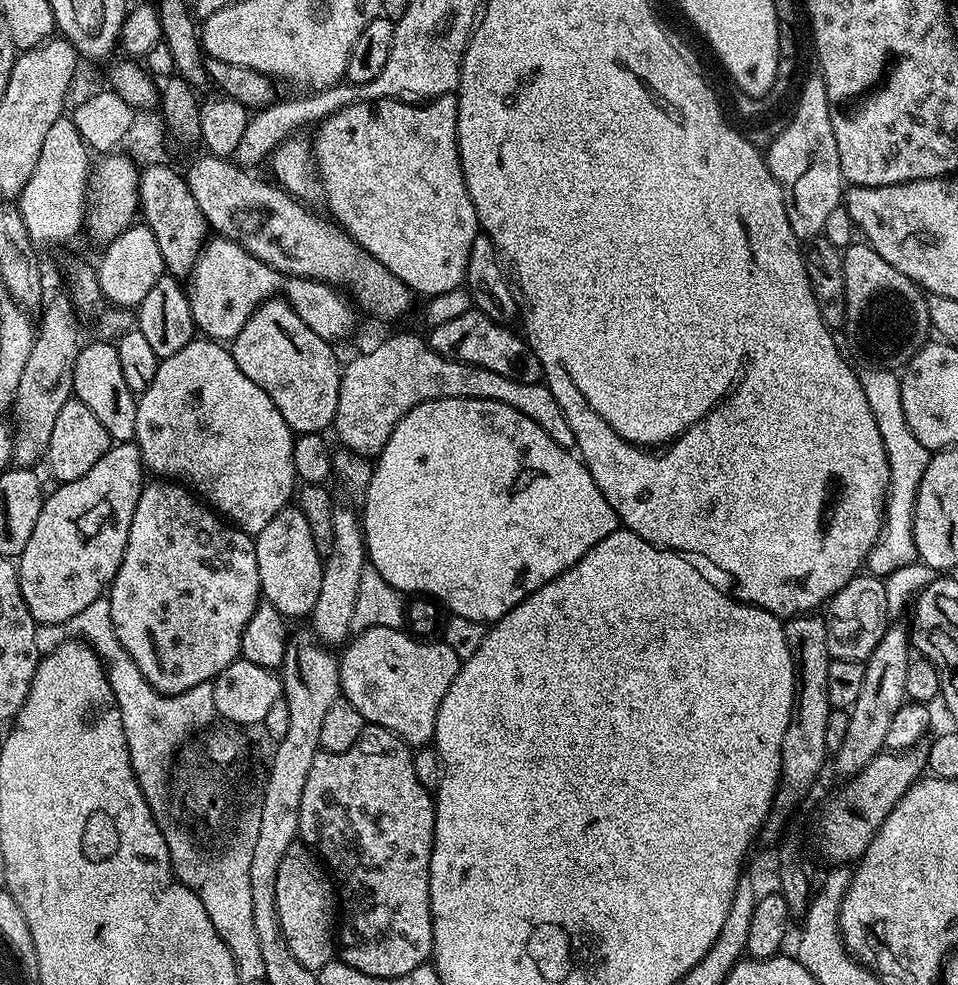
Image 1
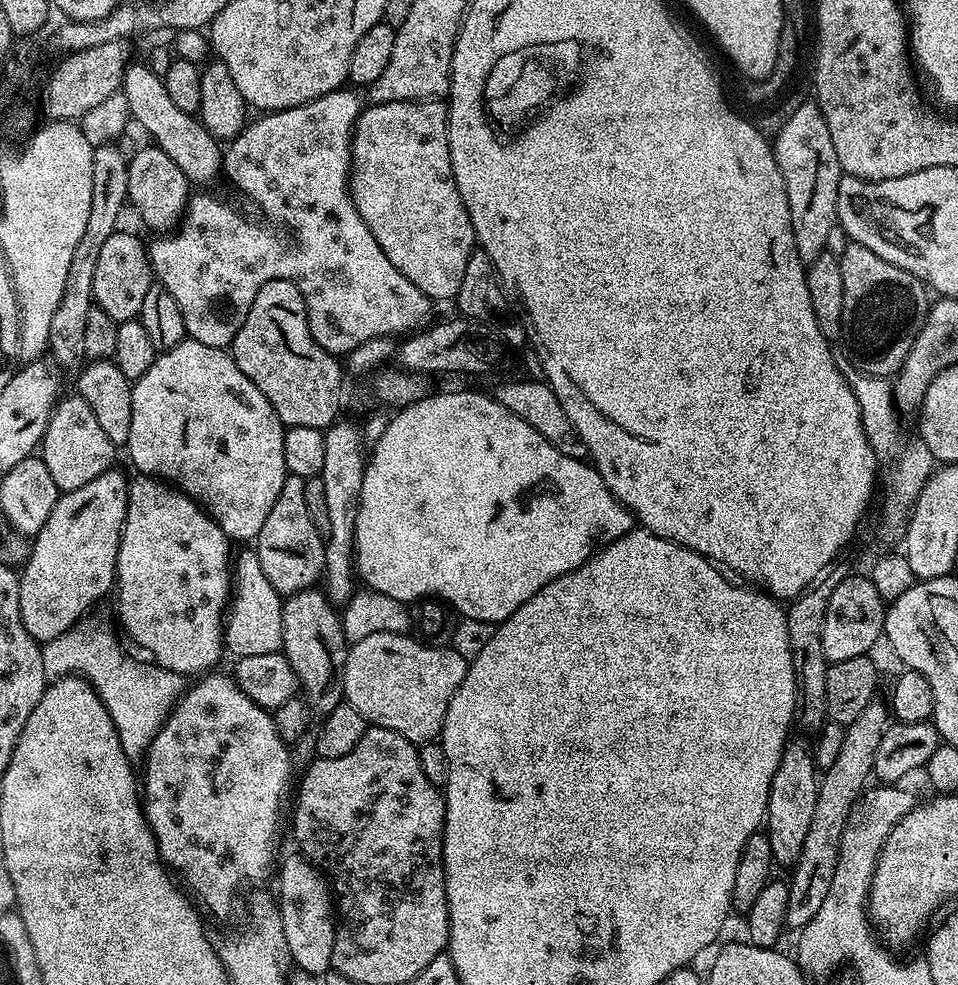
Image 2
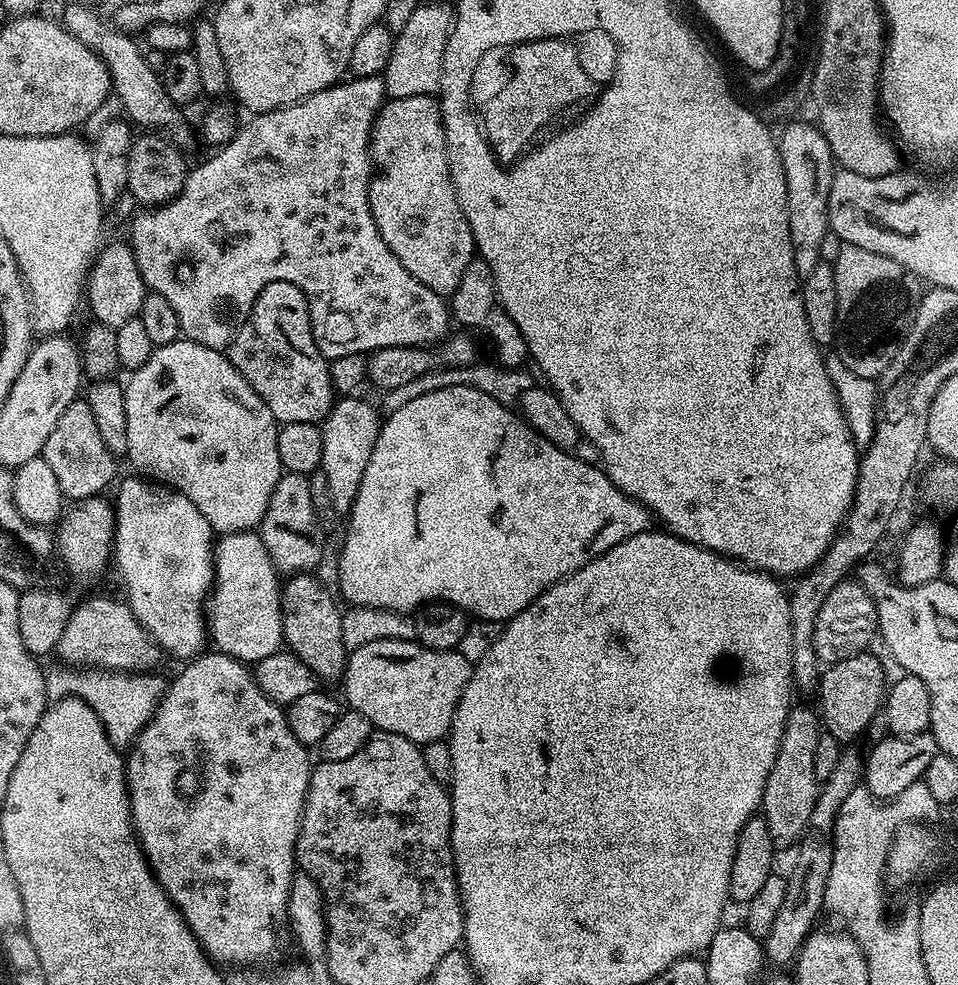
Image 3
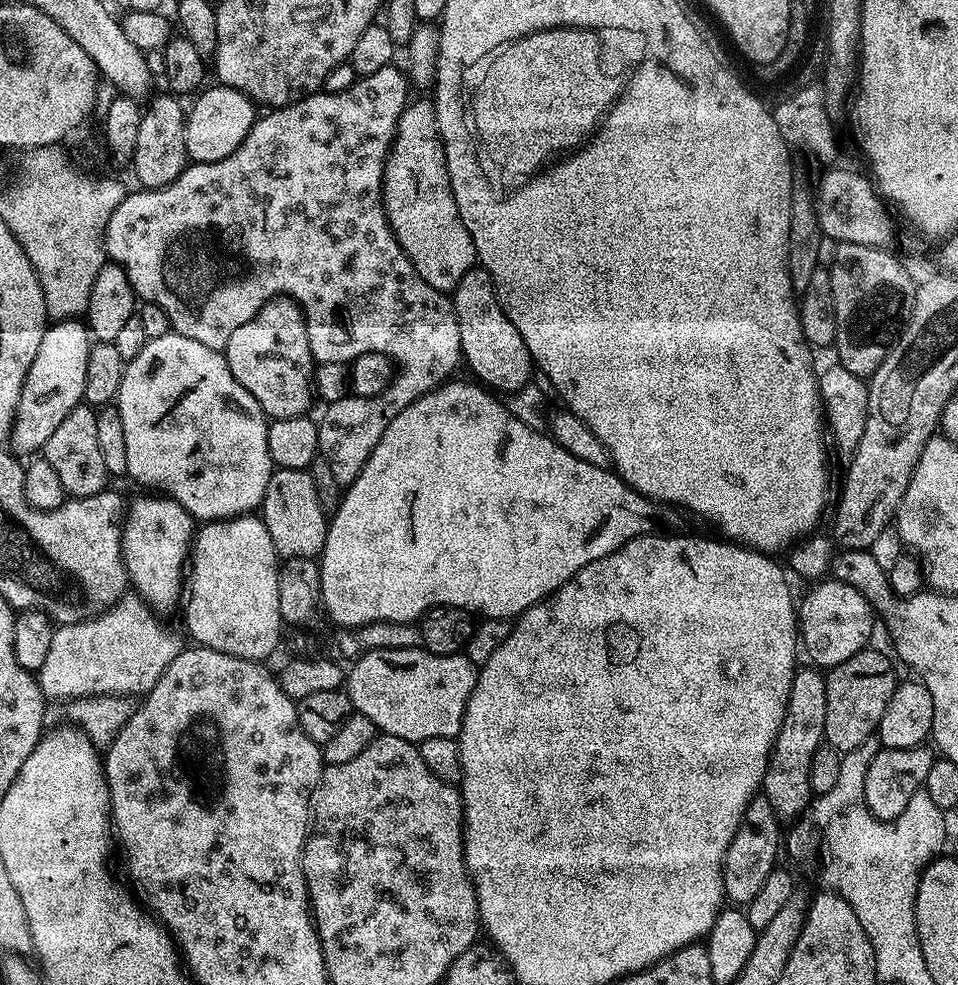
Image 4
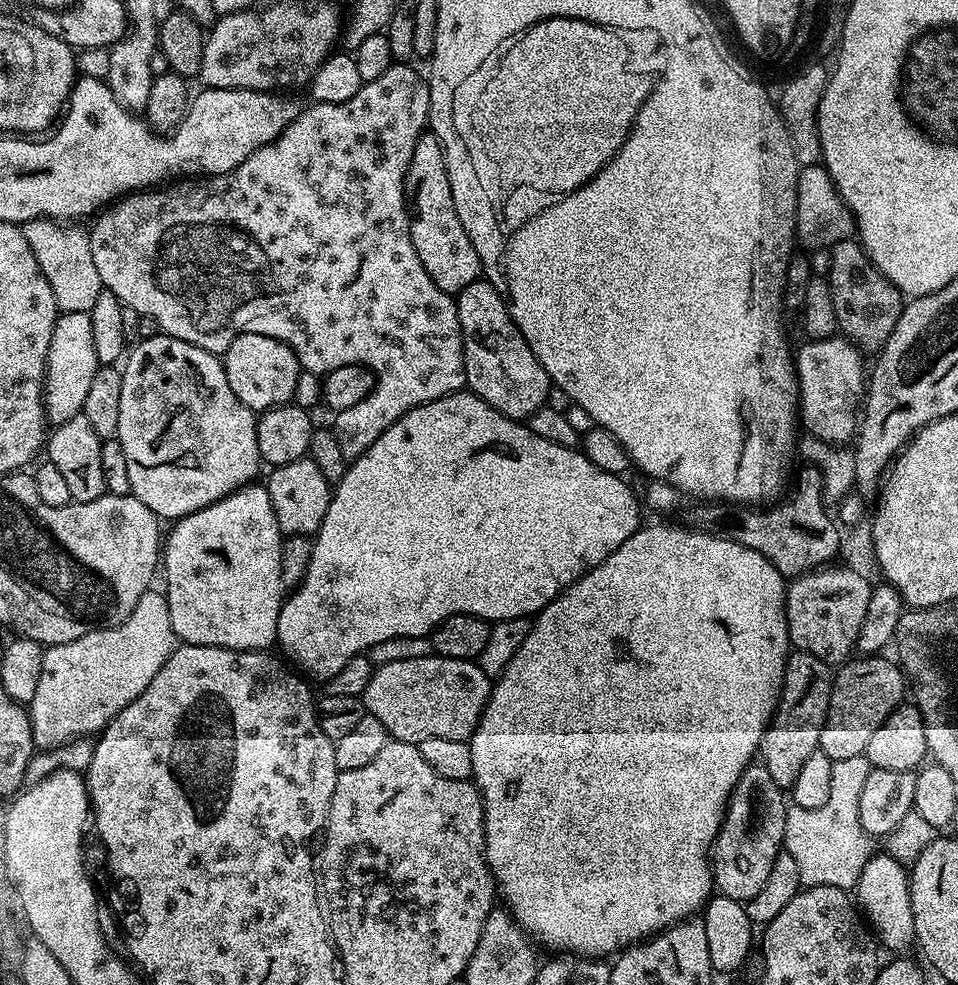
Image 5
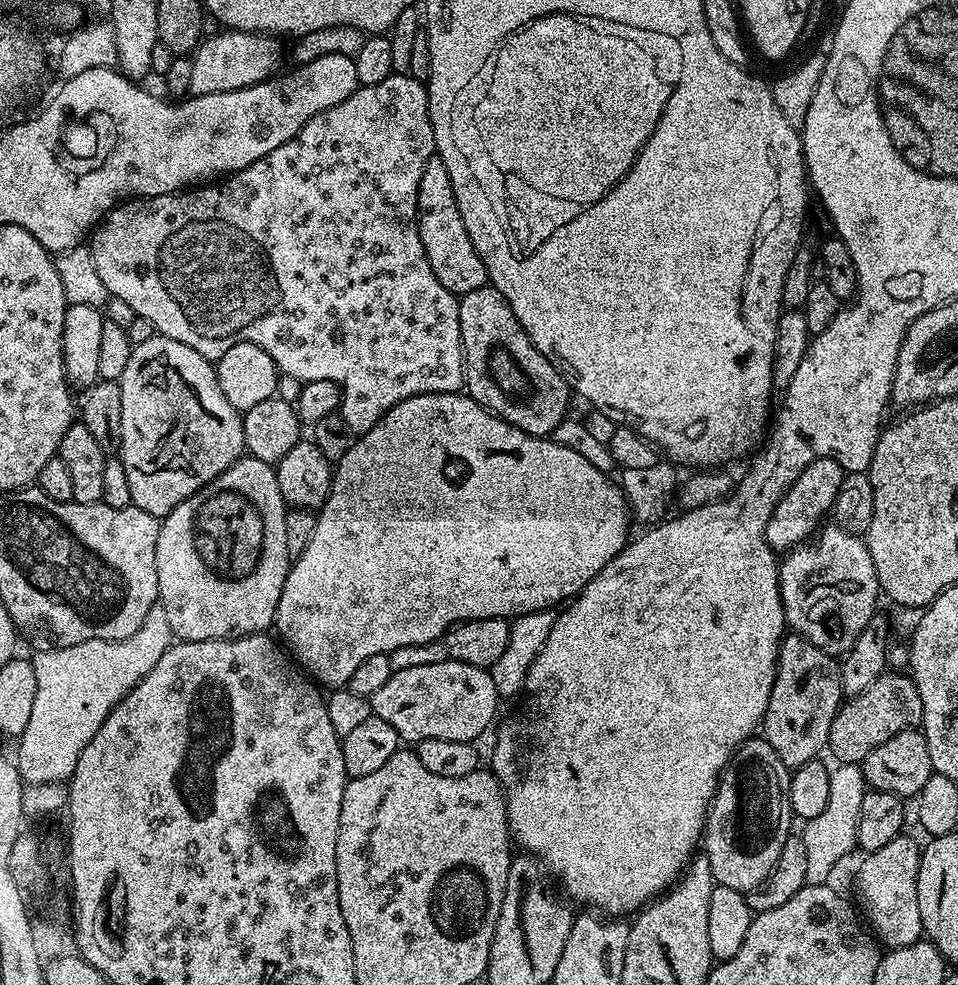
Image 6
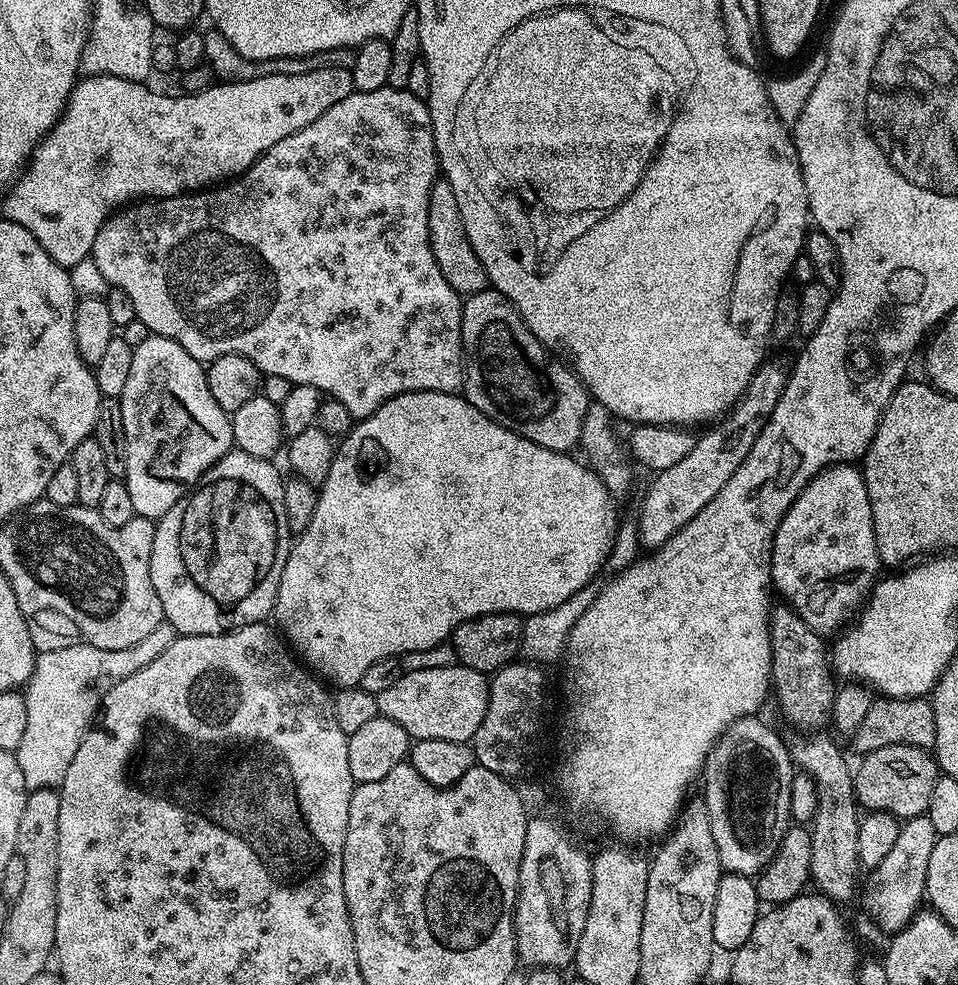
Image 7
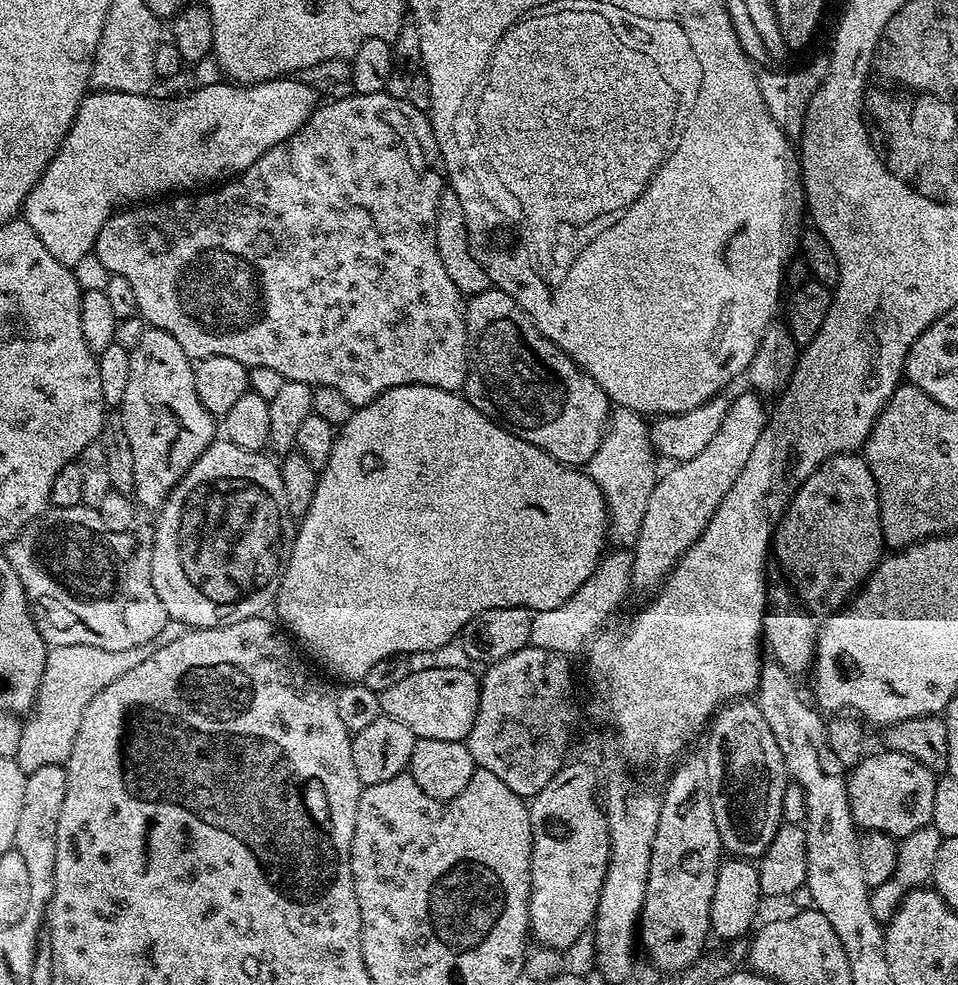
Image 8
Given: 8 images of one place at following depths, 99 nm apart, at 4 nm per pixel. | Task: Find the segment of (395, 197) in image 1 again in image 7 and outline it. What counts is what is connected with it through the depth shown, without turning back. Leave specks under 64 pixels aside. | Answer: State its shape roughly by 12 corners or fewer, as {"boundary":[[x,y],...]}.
{"boundary":[[450,182],[430,190],[434,262],[461,298],[489,287]]}

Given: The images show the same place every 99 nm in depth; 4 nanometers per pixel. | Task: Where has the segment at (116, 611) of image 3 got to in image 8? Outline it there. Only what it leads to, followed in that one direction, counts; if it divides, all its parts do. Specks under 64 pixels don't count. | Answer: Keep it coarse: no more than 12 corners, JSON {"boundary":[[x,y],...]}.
{"boundary":[[168,619],[134,650],[49,647],[14,757],[64,764],[110,682],[190,631]]}

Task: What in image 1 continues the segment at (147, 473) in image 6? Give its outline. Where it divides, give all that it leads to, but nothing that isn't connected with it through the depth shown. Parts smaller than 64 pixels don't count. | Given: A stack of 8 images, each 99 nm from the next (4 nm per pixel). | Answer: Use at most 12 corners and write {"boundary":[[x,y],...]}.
{"boundary":[[223,343],[163,357],[134,443],[260,532],[297,491],[294,433]]}

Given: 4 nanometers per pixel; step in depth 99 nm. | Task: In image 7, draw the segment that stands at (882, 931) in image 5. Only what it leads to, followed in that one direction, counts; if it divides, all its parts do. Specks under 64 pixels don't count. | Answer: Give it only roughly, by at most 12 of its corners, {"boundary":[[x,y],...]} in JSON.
{"boundary":[[909,817],[868,874],[864,908],[888,936],[923,901],[938,834]]}

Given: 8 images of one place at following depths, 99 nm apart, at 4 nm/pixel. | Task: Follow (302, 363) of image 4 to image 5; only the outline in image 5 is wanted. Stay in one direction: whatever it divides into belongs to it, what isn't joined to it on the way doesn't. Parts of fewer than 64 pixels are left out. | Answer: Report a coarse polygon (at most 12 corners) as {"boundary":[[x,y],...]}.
{"boundary":[[236,336],[222,353],[234,398],[289,403],[302,371],[289,344]]}

